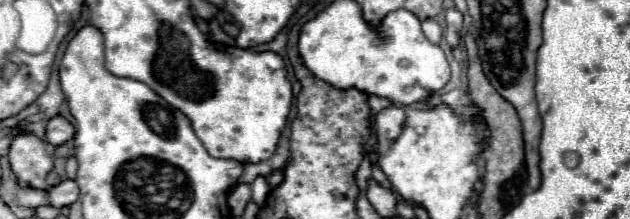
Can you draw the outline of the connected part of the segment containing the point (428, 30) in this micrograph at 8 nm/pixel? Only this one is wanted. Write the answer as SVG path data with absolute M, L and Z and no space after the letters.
M426 20L426 22L422 24L422 30L424 30L426 38L428 38L432 44L438 44L438 42L440 42L440 38L442 38L442 28L440 28L440 24L438 24L436 20Z

